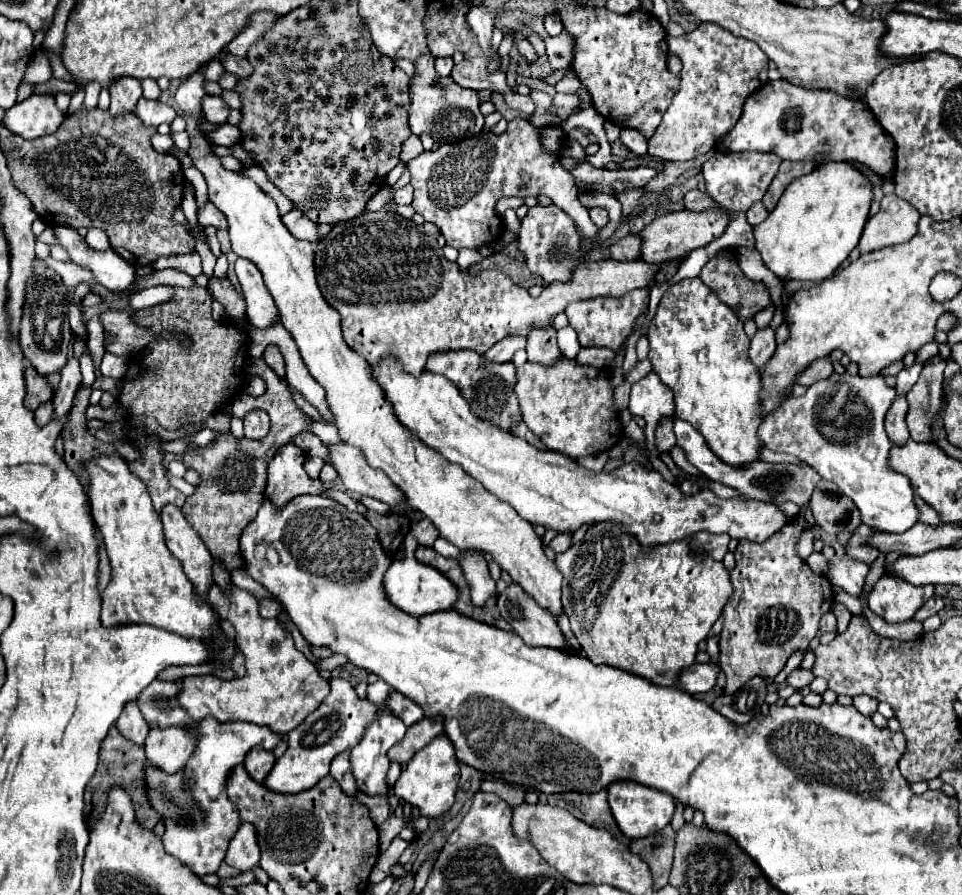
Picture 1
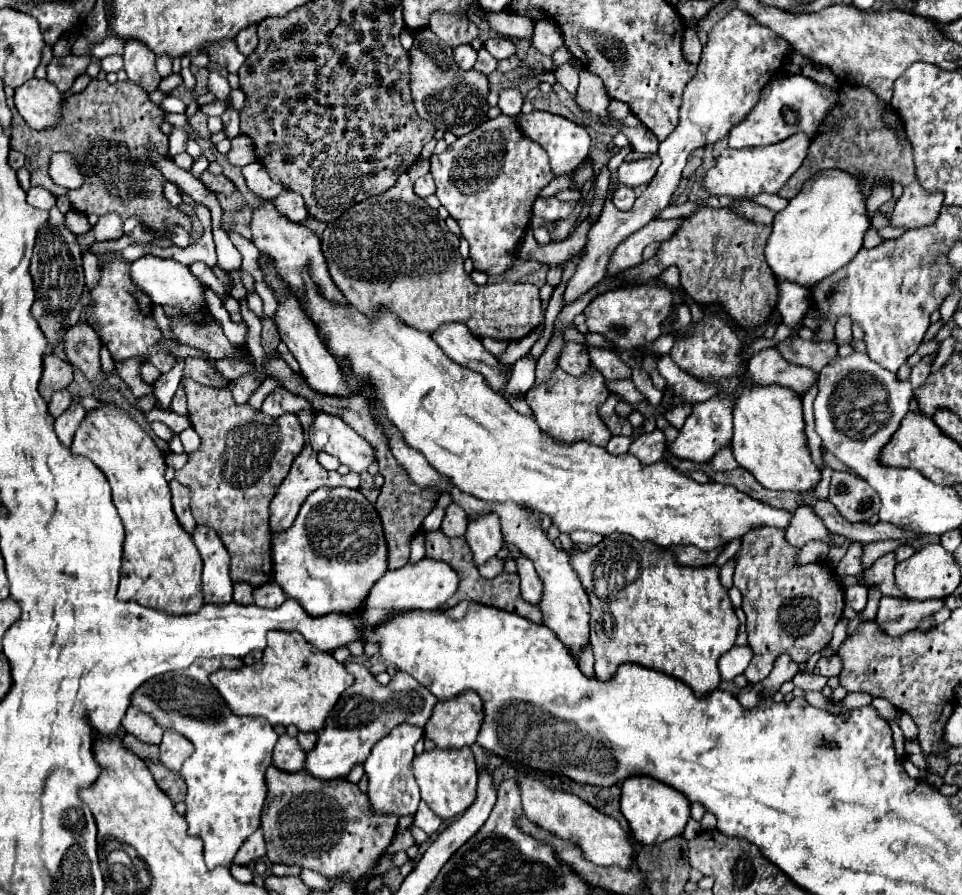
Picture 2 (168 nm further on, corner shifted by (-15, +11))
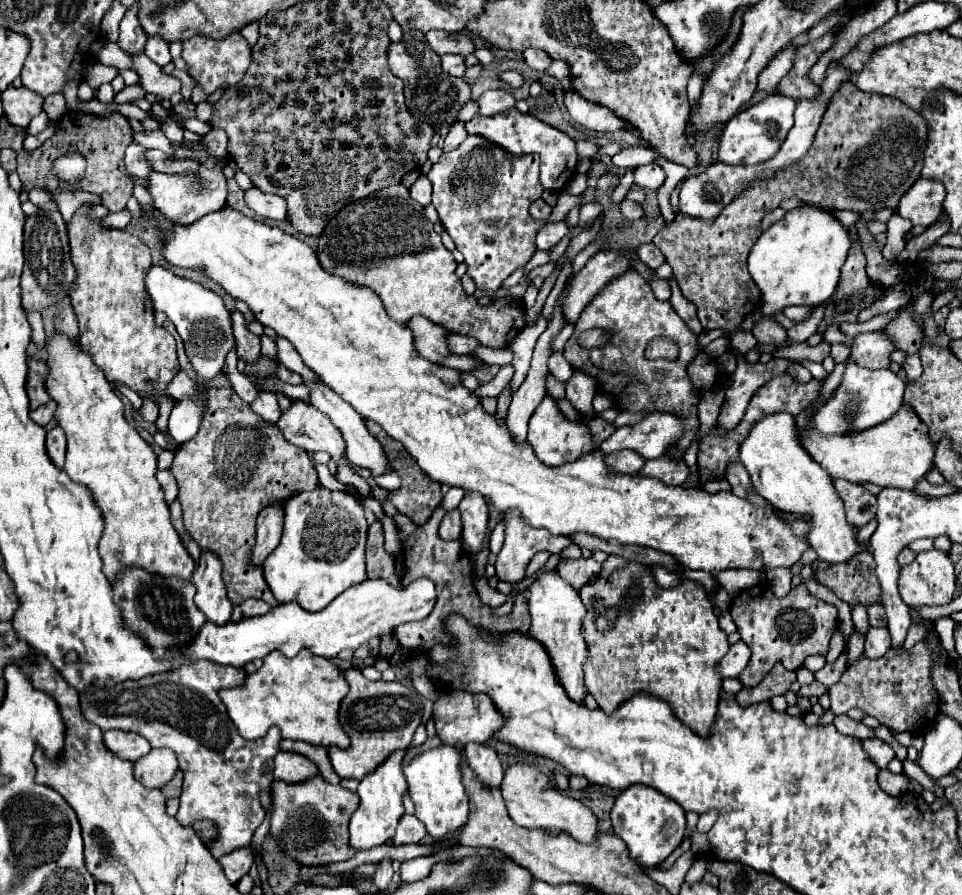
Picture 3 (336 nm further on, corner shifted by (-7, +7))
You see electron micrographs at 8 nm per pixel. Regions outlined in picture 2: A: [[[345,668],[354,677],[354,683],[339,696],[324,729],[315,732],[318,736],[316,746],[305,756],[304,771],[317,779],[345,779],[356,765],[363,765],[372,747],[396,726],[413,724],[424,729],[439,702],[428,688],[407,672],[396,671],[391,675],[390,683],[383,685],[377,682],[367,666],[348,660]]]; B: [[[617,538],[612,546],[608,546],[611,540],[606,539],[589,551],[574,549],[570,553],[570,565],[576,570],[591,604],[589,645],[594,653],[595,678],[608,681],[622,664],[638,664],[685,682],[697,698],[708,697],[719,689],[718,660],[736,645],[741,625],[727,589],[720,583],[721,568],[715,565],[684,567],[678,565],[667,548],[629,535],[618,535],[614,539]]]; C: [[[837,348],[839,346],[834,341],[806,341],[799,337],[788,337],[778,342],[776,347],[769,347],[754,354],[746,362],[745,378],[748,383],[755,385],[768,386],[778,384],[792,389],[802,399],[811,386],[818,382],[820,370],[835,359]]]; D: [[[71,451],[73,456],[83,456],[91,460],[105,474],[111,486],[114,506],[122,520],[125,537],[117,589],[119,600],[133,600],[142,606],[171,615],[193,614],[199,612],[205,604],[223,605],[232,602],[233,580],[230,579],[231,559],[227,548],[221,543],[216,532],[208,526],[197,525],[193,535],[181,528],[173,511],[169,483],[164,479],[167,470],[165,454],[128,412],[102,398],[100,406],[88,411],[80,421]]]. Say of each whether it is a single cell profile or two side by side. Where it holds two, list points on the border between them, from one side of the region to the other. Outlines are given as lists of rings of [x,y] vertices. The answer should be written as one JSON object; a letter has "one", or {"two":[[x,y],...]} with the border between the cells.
{"A":"one","B":"one","C":{"two":[[774,347],[790,363],[807,366],[818,373]]},"D":{"two":[[192,535],[192,543],[202,563],[200,585],[204,604]]}}

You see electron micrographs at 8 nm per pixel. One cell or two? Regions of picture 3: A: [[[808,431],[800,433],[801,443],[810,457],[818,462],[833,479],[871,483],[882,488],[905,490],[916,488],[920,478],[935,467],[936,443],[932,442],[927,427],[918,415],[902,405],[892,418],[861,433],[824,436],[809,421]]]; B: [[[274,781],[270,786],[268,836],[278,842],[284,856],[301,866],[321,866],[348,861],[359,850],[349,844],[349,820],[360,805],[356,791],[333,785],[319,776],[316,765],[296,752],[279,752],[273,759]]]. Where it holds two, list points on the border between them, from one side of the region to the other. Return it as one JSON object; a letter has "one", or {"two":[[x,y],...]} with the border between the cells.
{"A":"one","B":{"two":[[318,775],[314,774],[293,783],[282,779],[275,779]]}}

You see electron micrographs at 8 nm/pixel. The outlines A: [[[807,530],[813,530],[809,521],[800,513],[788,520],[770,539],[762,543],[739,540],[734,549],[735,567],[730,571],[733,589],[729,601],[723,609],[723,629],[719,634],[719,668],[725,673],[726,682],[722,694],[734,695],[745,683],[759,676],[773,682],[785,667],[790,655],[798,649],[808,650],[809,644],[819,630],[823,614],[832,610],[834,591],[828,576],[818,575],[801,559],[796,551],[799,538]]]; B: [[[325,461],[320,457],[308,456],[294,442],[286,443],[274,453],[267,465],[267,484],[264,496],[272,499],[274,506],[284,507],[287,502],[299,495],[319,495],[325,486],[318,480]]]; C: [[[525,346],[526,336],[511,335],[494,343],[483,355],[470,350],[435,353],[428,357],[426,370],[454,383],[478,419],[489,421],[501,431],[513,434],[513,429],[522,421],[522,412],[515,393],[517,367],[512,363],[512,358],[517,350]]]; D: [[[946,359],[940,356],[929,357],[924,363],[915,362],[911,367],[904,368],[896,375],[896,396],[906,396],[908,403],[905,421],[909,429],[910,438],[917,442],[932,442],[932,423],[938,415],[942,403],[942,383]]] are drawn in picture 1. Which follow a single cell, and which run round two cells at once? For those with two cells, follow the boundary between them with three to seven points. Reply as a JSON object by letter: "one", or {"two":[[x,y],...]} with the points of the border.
{"A":"one","B":{"two":[[308,456],[305,459],[303,468],[308,476],[317,480]]},"C":{"two":[[482,356],[489,361],[511,361]]},"D":{"two":[[922,363],[916,381],[905,393],[906,395]]}}

